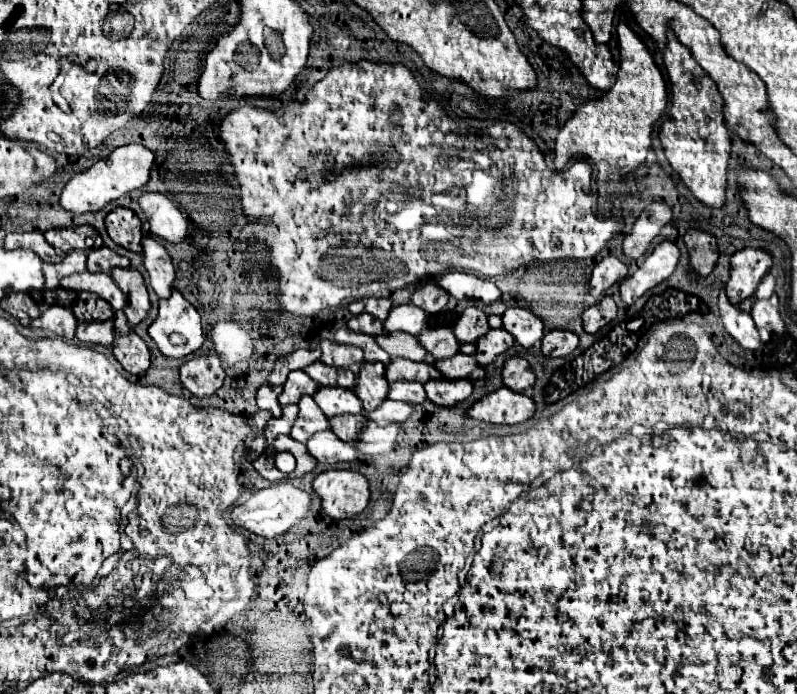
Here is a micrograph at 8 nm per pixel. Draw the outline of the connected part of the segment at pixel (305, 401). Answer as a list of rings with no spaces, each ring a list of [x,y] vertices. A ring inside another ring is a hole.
[[[303,395],[297,405],[299,405],[299,415],[289,431],[291,439],[305,443],[313,433],[329,429],[327,417],[323,415],[323,411],[317,407],[317,403],[309,395]]]

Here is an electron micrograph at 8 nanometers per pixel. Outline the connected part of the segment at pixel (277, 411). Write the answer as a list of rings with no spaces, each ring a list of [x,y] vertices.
[[[267,383],[261,385],[257,391],[257,407],[269,411],[273,417],[281,415],[281,405],[277,401],[279,393],[281,393],[281,387],[269,387]]]

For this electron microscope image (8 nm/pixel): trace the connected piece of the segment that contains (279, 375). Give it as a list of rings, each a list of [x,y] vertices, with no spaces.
[[[299,349],[299,351],[293,351],[293,353],[287,353],[283,357],[277,359],[273,371],[269,373],[267,377],[267,383],[269,385],[283,385],[287,375],[295,369],[305,369],[309,363],[315,363],[317,359],[321,357],[321,351],[319,349]]]

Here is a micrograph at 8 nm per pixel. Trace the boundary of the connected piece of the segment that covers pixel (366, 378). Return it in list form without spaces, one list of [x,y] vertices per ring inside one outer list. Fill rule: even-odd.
[[[363,363],[357,375],[357,387],[353,387],[355,395],[361,399],[365,411],[377,409],[387,395],[389,383],[385,381],[385,365],[383,363]]]

